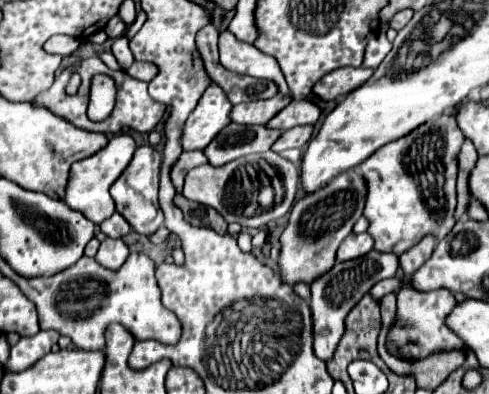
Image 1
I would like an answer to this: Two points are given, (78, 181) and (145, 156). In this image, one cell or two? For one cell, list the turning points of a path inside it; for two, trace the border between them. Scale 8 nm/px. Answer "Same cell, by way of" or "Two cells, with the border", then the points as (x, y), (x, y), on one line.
Two cells, with the border (115, 212), (115, 203), (109, 190), (120, 178), (120, 175), (123, 175), (124, 169), (132, 162), (137, 147)

